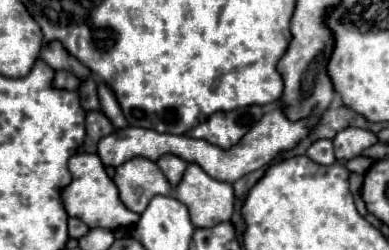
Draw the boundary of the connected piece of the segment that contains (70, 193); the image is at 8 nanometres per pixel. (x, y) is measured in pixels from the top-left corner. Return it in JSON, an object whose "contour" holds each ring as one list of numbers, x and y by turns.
{"contour":[[75,154,71,158,71,184,67,184,65,188,61,188,61,204,65,208,65,212,69,216,75,216,79,220,83,220,89,228,117,228,117,226,133,226,137,222,137,214,133,214,131,210,127,210,123,206,123,202,119,200,117,188,113,184,113,180,107,176,101,160,97,154]]}

